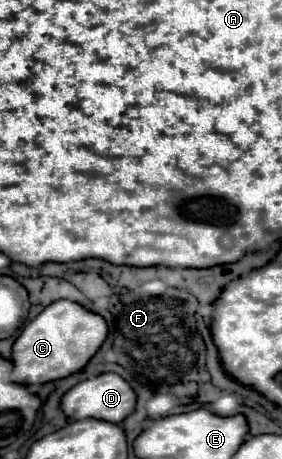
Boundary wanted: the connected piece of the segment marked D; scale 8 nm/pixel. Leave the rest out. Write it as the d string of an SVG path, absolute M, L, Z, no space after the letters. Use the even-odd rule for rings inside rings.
M102 373L94 379L86 379L78 385L74 385L62 399L62 411L70 421L80 419L104 419L110 423L122 423L128 415L136 411L136 393L134 389L116 373Z

